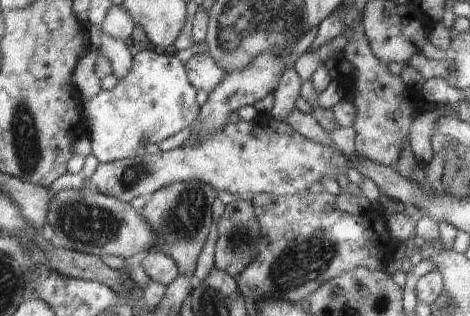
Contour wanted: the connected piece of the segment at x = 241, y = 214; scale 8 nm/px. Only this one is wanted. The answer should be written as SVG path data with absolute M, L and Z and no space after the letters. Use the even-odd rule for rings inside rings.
M235 198L234 201L225 205L225 211L217 222L217 232L214 268L225 271L232 278L242 274L260 253L260 241L264 237L255 205L241 198Z

